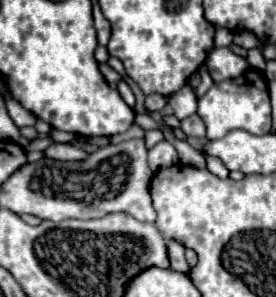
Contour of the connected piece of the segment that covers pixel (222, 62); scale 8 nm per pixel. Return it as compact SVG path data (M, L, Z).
M215 47L209 53L205 65L213 81L233 79L239 77L245 69L249 69L249 63L241 55L235 55L229 47Z

